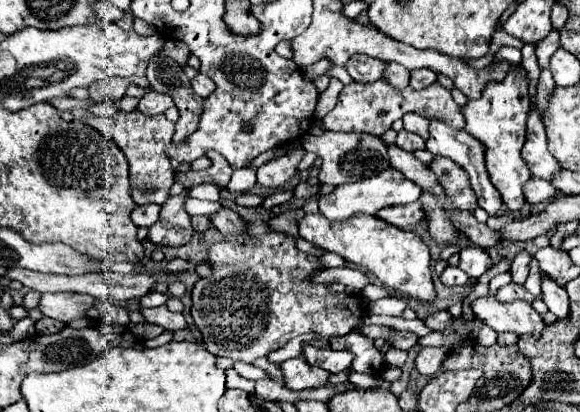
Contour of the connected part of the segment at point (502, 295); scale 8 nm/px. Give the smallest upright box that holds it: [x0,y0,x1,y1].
[497,283,535,303]

